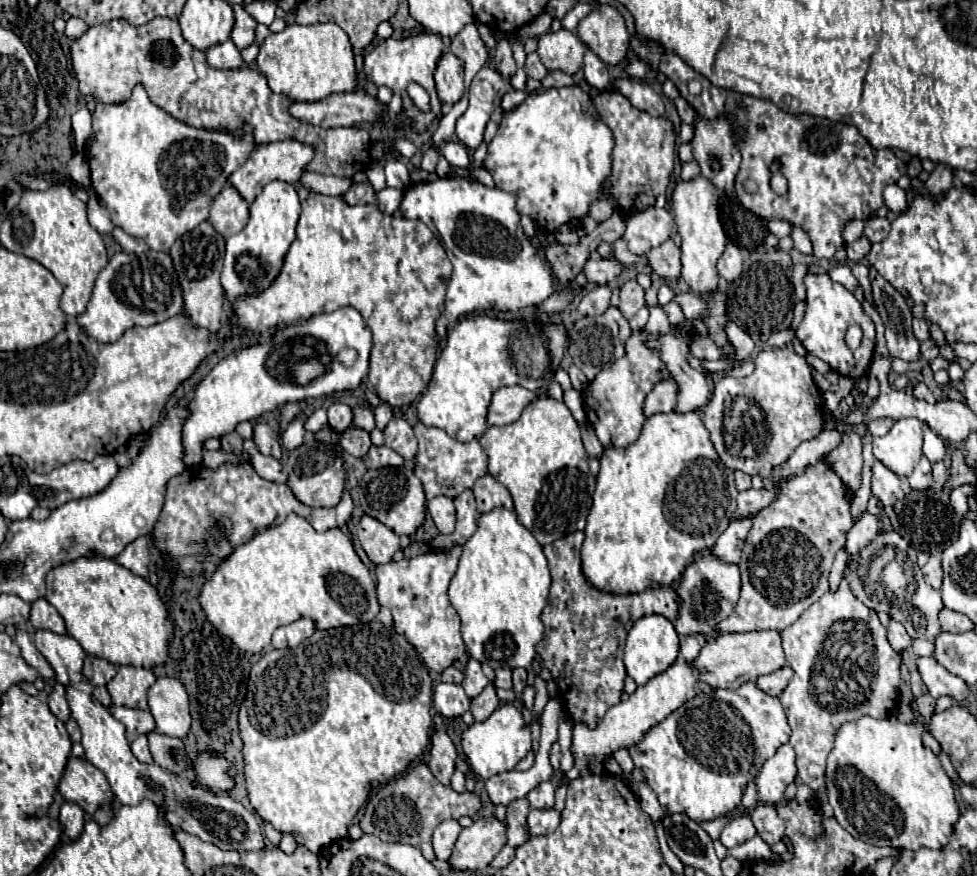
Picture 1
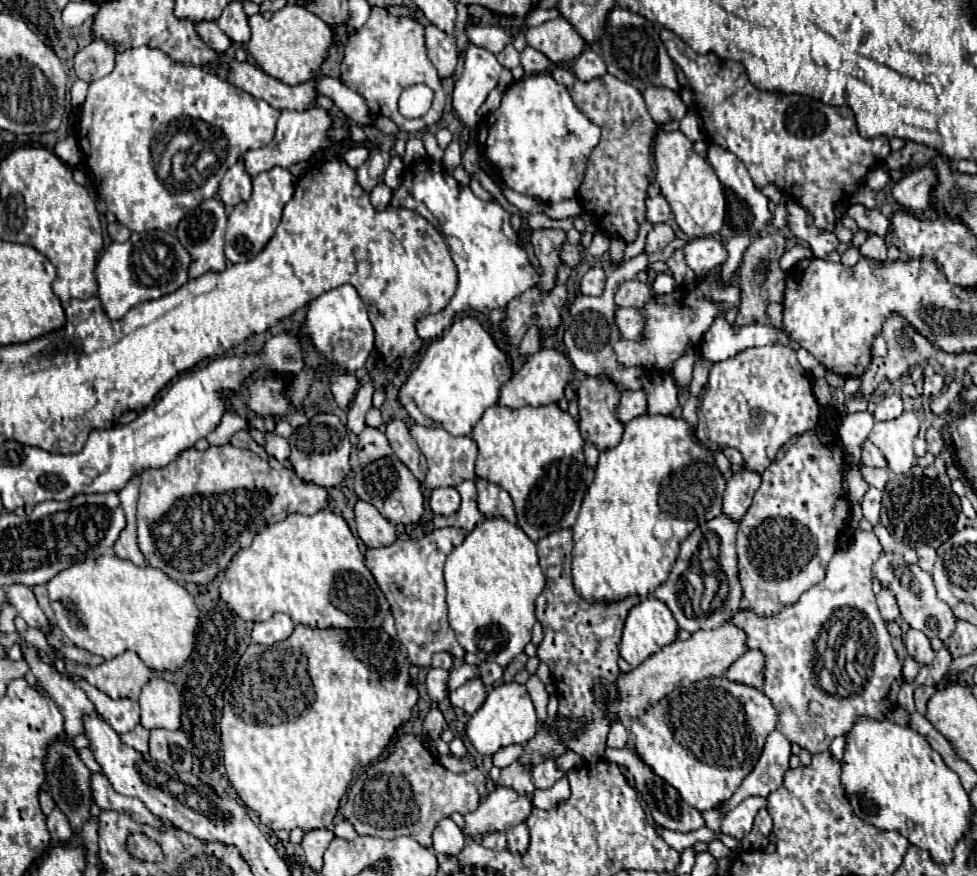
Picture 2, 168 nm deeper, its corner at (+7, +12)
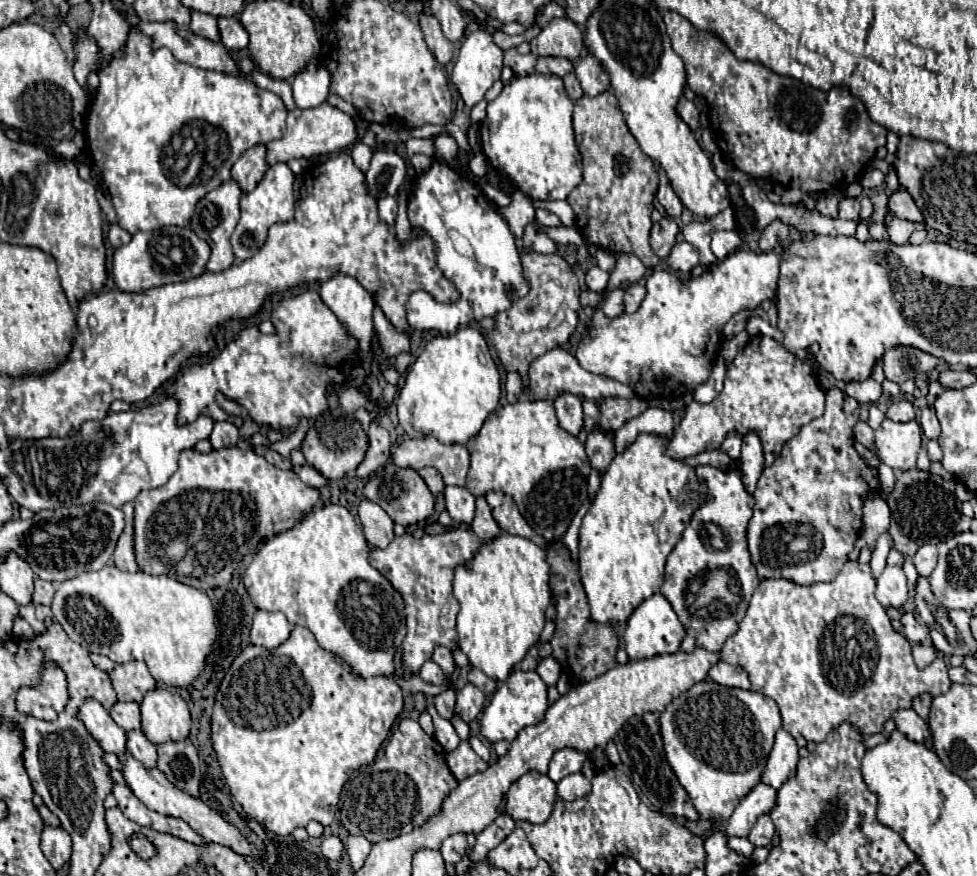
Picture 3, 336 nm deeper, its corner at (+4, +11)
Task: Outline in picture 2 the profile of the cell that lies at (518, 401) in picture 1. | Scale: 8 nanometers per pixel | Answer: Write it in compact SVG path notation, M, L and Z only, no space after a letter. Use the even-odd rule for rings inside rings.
M540 349L538 353L534 353L532 357L528 357L528 361L522 365L522 369L518 373L512 375L512 379L500 389L500 405L506 407L524 407L524 405L550 405L550 403L558 403L564 397L564 389L566 385L574 379L574 369L570 359L556 351L556 349Z

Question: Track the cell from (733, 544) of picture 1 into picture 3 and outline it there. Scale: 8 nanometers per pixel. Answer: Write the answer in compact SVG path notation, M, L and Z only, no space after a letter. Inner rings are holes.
M757 434L743 436L739 466L741 466L743 486L749 494L753 494L755 486L757 486L757 480L759 480L763 468L765 468L765 460L763 460L763 452L761 452L761 440L759 440Z

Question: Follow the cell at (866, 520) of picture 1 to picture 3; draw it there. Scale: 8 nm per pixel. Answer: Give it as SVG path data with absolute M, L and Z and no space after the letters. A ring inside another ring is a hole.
M845 562L843 570L837 574L835 582L833 584L813 584L809 588L801 588L793 582L787 582L787 580L763 580L759 584L759 588L755 590L753 594L753 600L747 608L747 614L745 618L739 622L739 630L729 636L729 640L723 644L721 648L721 658L729 664L739 664L747 670L749 678L751 678L751 686L753 690L773 698L781 710L781 718L783 718L783 730L787 730L791 736L803 736L807 742L823 742L827 738L827 734L837 728L839 724L843 722L849 722L851 726L855 726L857 732L861 732L863 736L869 736L869 734L877 734L877 732L883 732L883 724L901 708L911 708L911 700L919 694L925 694L929 692L931 696L937 696L937 694L943 694L949 690L951 686L951 680L949 680L949 672L947 672L947 666L941 658L937 658L937 672L933 672L933 668L927 668L927 670L919 670L913 662L913 656L911 656L911 644L905 640L903 634L895 632L893 626L891 626L891 620L885 612L885 608L877 602L875 598L875 578L873 578L873 572L871 572L871 566L869 564L861 564L861 562Z

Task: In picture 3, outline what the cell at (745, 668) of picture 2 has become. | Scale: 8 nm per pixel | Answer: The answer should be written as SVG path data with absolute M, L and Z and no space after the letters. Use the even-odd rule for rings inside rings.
M717 662L711 670L707 680L713 680L717 684L729 686L729 688L743 688L749 690L751 682L749 682L749 674L735 664L727 664L727 662Z

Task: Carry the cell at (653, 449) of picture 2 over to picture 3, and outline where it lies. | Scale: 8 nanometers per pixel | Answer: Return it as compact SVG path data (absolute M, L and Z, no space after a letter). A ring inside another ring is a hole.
M639 434L633 444L619 452L601 478L601 488L583 518L579 530L579 574L589 600L591 618L595 622L613 622L623 626L631 612L649 596L657 594L665 580L665 560L681 540L693 514L703 502L711 500L705 480L685 460L667 456L671 438Z

